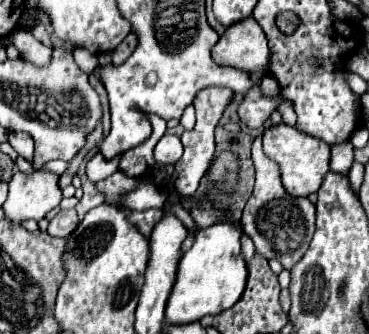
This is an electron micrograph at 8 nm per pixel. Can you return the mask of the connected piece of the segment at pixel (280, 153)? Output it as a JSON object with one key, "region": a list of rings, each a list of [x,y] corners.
{"region":[[[282,123],[276,127],[264,129],[262,145],[264,145],[264,153],[280,165],[282,183],[290,195],[308,197],[310,193],[316,193],[320,189],[324,175],[328,173],[328,163],[330,163],[330,145],[328,143]]]}

